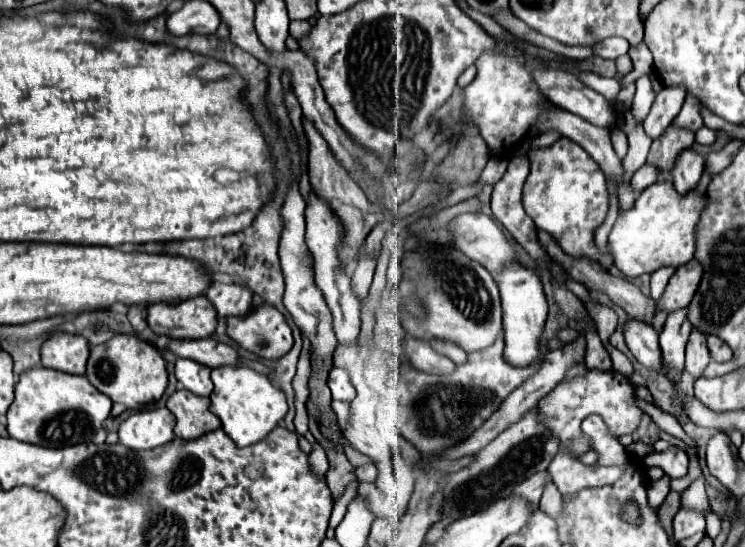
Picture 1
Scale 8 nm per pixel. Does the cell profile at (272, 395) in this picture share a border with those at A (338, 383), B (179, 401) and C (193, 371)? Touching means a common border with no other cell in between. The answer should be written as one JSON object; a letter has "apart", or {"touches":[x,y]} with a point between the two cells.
{"A":"apart","B":{"touches":[214,413]},"C":{"touches":[212,382]}}

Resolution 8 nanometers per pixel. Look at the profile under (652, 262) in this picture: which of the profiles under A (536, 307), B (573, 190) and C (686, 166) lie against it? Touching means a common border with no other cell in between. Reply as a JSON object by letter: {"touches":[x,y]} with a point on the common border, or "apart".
{"A":"apart","B":{"touches":[611,256]},"C":{"touches":[678,192]}}

